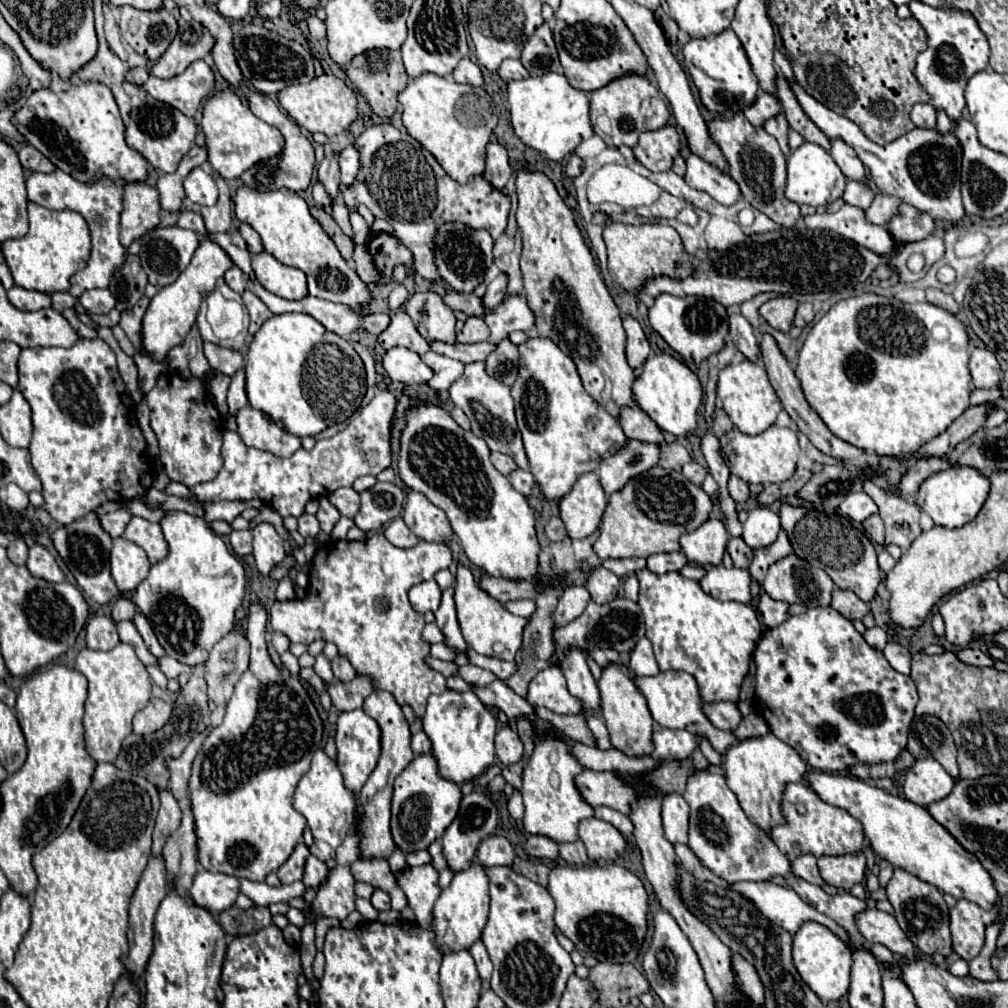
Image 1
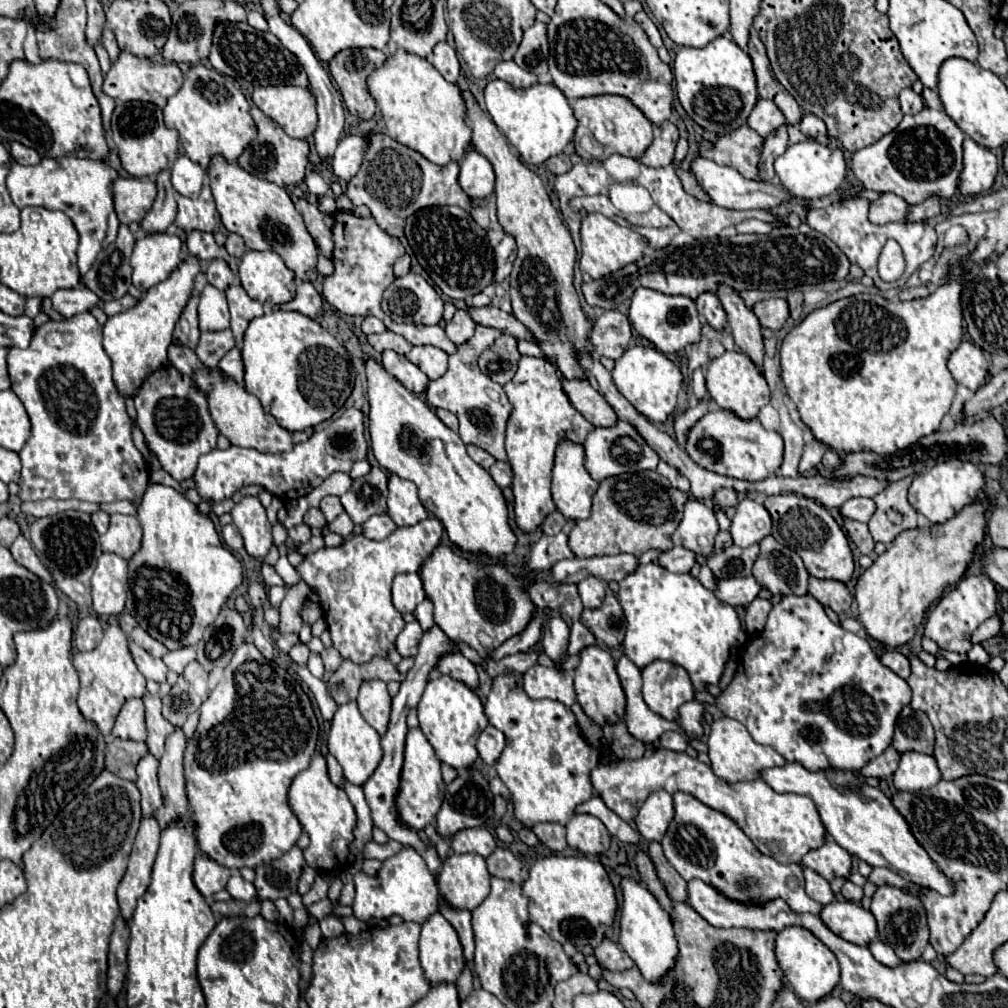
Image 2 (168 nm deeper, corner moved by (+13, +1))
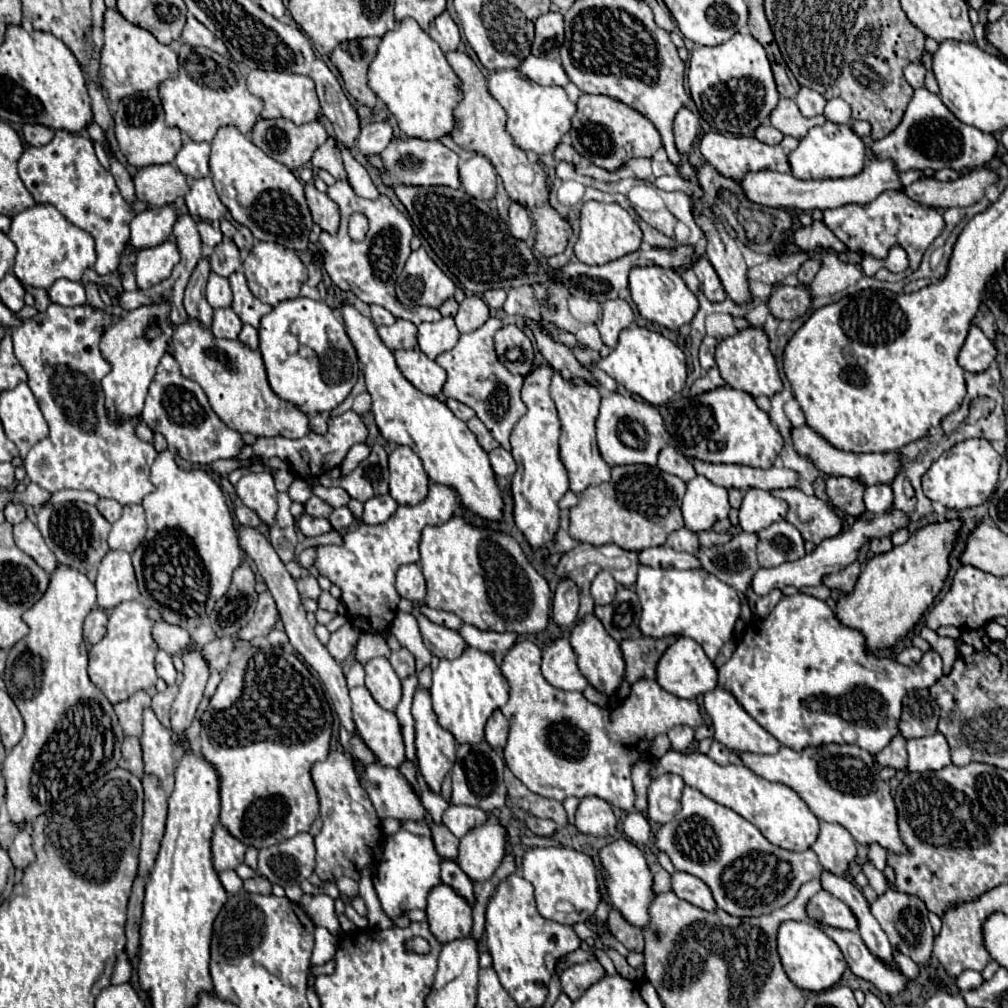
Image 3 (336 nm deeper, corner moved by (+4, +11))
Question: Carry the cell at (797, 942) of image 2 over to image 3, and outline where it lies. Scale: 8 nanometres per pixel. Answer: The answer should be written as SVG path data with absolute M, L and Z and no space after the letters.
M785 921L779 927L777 933L777 953L781 957L783 969L787 973L787 977L805 991L825 991L829 987L833 987L847 963L845 957L841 953L841 949L837 947L837 943L833 939L829 939L819 927L815 927L809 921Z

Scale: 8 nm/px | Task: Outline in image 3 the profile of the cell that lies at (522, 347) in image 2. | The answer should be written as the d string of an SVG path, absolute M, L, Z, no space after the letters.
M637 325L623 329L619 333L617 347L609 353L609 357L601 358L597 365L617 383L621 383L627 391L639 395L651 405L667 403L667 399L671 399L675 393L679 393L685 387L685 379L687 379L685 353L661 333Z

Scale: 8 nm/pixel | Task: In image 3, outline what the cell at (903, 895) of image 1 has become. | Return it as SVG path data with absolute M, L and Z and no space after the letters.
M887 889L885 895L881 895L871 905L871 913L879 921L881 929L887 933L889 943L893 945L893 949L897 949L899 953L911 957L917 965L929 963L931 951L933 951L933 929L931 929L929 917L927 917L927 907L921 899L917 899L913 895L907 895L907 893Z

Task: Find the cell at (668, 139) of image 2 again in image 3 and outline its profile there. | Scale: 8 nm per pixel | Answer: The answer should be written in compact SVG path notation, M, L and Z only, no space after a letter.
M687 107L679 109L677 117L675 117L675 145L681 153L689 153L689 149L693 147L693 141L697 137L697 129L699 129L699 119L697 115L693 115Z

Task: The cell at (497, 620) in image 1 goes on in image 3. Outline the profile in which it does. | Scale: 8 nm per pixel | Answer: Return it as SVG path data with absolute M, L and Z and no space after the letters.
M453 515L447 523L425 527L421 531L419 553L421 571L427 581L427 607L455 613L461 621L477 625L479 629L493 629L495 626L497 631L511 631L517 635L537 635L547 629L551 613L551 589L511 535L487 527L475 527L463 517Z

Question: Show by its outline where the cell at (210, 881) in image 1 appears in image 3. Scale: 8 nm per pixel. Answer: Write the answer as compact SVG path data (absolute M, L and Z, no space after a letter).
M221 823L215 825L211 851L213 851L213 865L217 871L239 867L243 863L245 849L247 847L241 845L241 841L237 841Z

